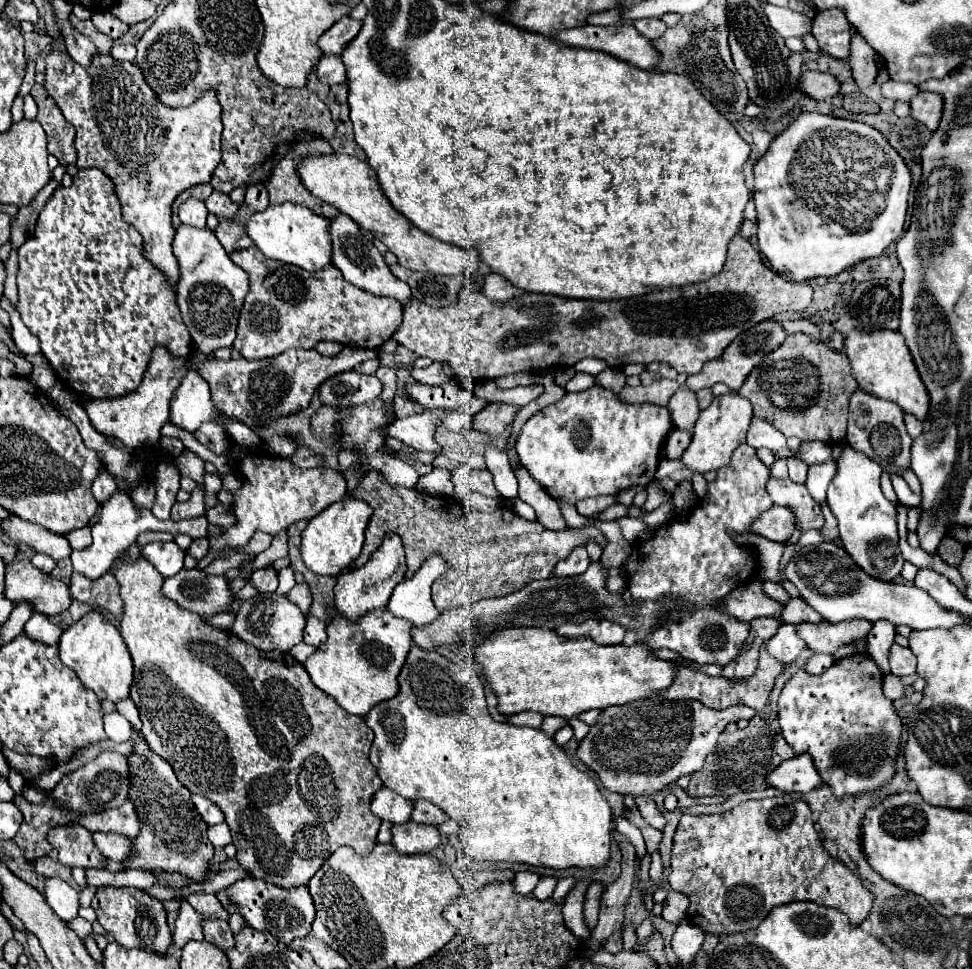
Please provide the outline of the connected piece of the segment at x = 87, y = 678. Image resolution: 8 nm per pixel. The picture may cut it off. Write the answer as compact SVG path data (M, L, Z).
M90 612L82 616L78 622L74 622L60 638L60 660L72 668L78 678L96 692L100 700L122 700L128 698L130 686L132 686L132 658L126 648L126 642L122 640L118 628L104 618L100 612Z

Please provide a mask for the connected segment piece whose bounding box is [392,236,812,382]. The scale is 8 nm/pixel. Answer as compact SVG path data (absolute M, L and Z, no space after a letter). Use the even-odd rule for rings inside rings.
M736 236L730 244L728 244L728 260L724 264L724 270L716 276L712 276L706 282L696 282L696 284L688 284L688 286L680 286L680 288L666 288L666 290L654 290L648 292L644 296L636 296L636 298L628 298L628 300L616 300L616 302L600 302L600 300L568 300L568 298L560 298L560 296L552 296L552 294L538 294L538 292L526 292L520 296L514 296L506 302L490 302L484 294L482 294L482 280L478 278L466 278L464 286L458 294L458 300L452 306L444 306L444 308L436 308L436 306L428 306L416 298L412 298L408 304L404 304L404 318L402 324L398 326L398 330L392 334L394 340L398 340L398 344L410 348L416 356L426 356L434 362L444 362L450 366L452 374L458 376L466 376L472 378L474 382L478 380L490 380L490 378L498 378L498 376L506 376L506 374L514 374L514 372L534 372L534 370L552 370L552 368L562 368L562 366L574 366L576 362L580 362L586 356L594 356L594 358L602 358L606 360L612 368L622 368L624 364L650 364L650 362L666 362L672 368L676 368L680 374L696 374L702 370L702 366L712 360L718 358L726 346L742 332L746 332L748 328L772 318L778 312L786 312L786 310L796 310L802 312L808 308L810 300L812 300L812 288L806 282L790 282L780 278L774 270L770 270L764 262L762 256L752 248L752 244L748 240L744 240L742 236Z

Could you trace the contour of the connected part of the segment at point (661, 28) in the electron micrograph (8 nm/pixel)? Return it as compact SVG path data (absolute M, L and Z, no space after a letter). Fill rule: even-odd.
M646 18L646 20L636 20L634 28L648 40L654 40L666 32L666 24L658 18Z

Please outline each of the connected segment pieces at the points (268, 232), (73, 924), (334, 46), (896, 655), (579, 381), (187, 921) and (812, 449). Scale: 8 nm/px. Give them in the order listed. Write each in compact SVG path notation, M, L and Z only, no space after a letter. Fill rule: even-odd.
M284 202L270 204L262 212L254 212L252 218L244 224L246 234L252 238L254 246L272 260L280 260L286 264L294 264L308 272L316 272L324 266L330 266L330 238L328 238L328 220L314 214L306 206Z
M76 916L74 920L68 920L66 922L66 926L70 928L70 930L74 930L82 940L92 932L92 924L90 922L86 922L84 918L80 918L80 916Z
M342 18L340 22L336 22L326 34L324 38L320 38L320 50L324 54L340 54L360 32L362 22L354 20L354 18Z
M892 644L890 648L890 668L896 676L910 676L916 672L916 656L910 648L902 648L898 644Z
M576 374L568 384L566 384L566 392L580 392L588 386L594 384L594 376L590 374Z
M180 898L180 916L174 922L172 944L182 948L188 940L202 940L202 918L186 900Z
M812 440L812 442L802 442L798 456L806 464L820 464L820 462L826 462L828 458L832 458L832 450L830 450L830 444Z

